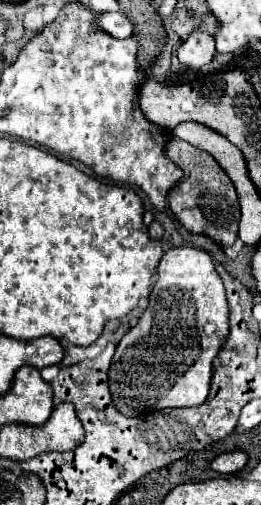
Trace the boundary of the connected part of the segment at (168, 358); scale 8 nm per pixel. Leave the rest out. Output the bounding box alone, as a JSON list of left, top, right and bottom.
[109,246,229,416]

